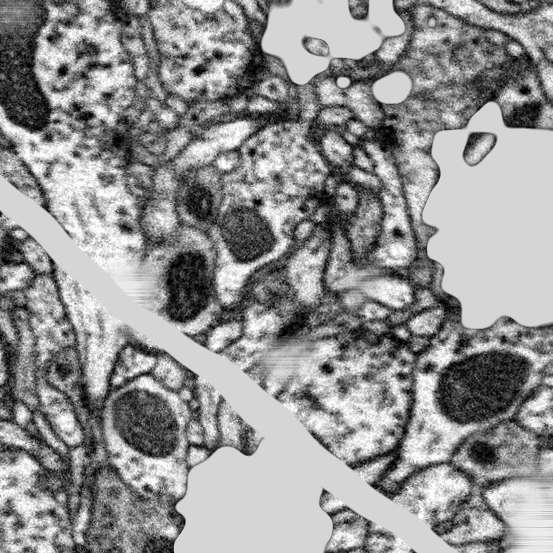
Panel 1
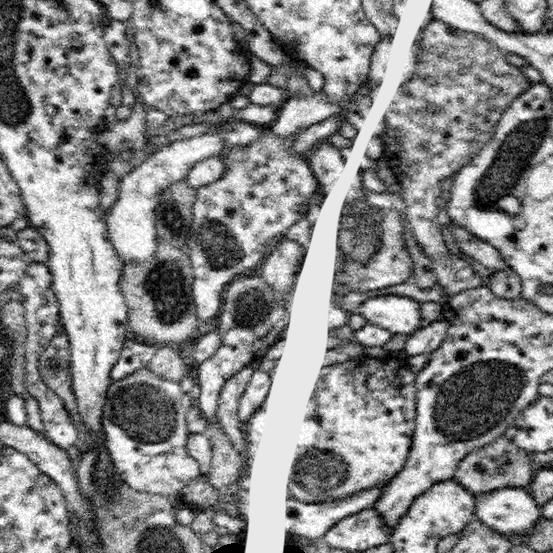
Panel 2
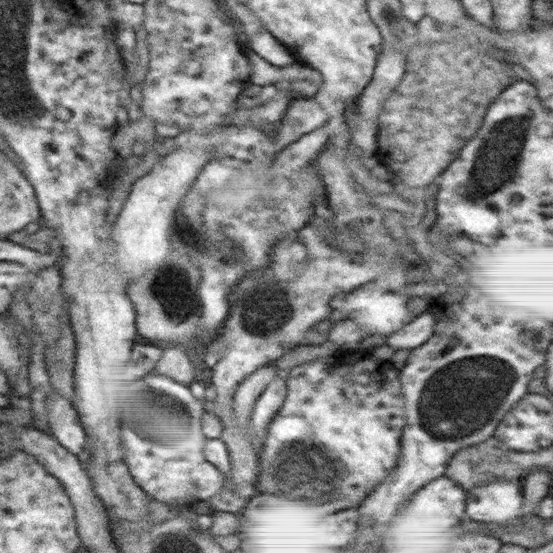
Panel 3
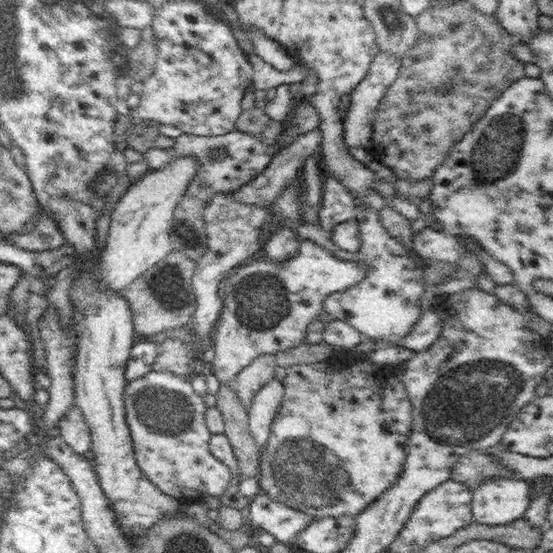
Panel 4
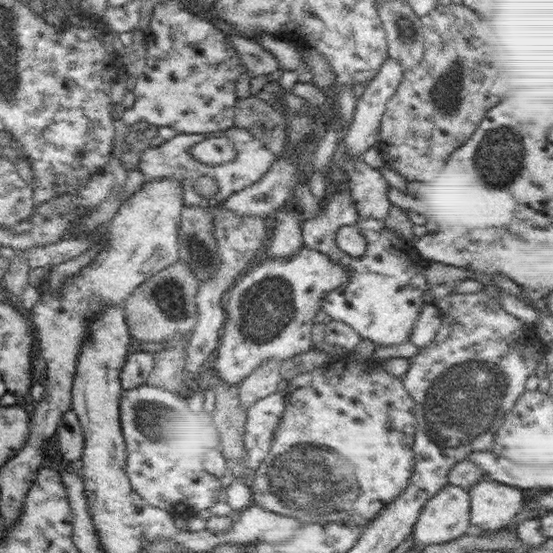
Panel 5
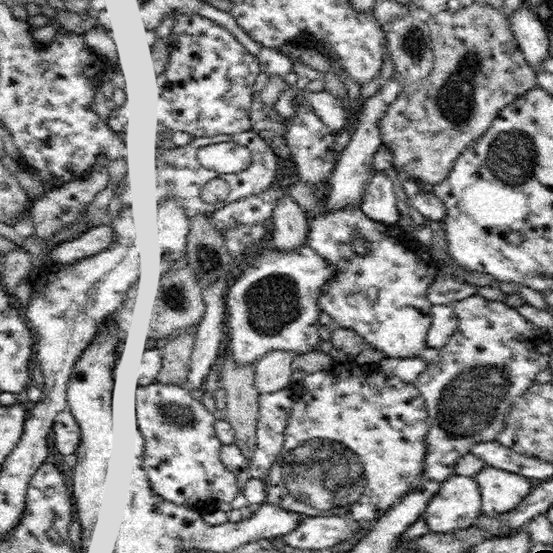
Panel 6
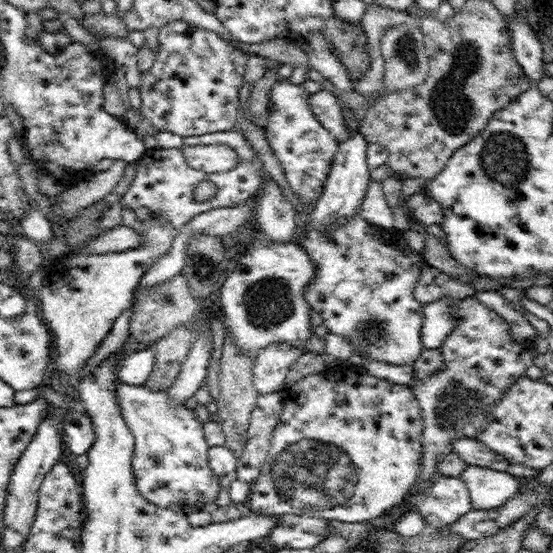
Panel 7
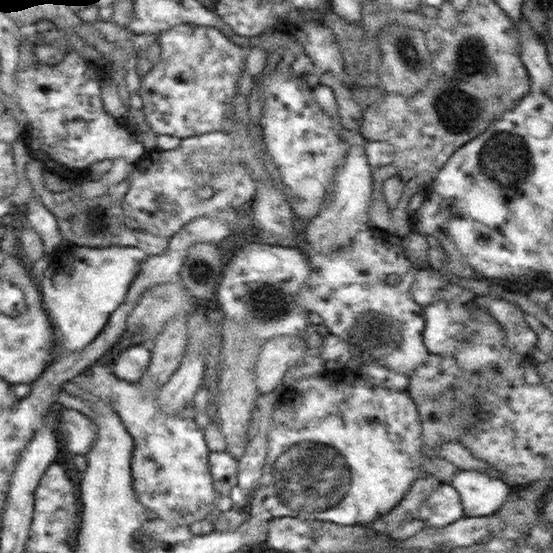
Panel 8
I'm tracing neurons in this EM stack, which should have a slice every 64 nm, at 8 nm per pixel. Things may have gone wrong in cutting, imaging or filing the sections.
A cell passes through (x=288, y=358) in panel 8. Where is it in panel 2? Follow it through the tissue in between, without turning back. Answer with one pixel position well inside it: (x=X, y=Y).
(x=230, y=396)

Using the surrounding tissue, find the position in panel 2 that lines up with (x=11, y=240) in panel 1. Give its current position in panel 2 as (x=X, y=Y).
(x=10, y=231)

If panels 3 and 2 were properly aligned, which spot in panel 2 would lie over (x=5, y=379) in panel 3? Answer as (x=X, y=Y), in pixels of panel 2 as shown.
(x=0, y=378)

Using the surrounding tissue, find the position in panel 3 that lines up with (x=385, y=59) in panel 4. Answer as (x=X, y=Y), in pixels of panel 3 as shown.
(x=390, y=64)

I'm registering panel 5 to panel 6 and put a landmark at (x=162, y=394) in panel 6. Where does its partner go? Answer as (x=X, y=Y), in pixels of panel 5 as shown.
(x=150, y=400)

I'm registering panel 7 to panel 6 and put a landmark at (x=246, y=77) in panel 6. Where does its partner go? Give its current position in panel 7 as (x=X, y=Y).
(x=233, y=77)

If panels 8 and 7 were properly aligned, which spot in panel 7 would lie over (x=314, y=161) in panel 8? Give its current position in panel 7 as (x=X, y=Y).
(x=314, y=159)

